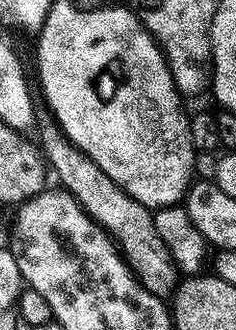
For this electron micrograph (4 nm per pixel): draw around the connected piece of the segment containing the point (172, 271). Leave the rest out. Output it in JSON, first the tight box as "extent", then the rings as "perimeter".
{"extent":[39,116,179,299],"perimeter":[[[42,116],[39,121],[39,148],[48,168],[57,172],[57,177],[61,180],[58,181],[60,188],[66,189],[93,219],[109,230],[117,248],[121,250],[121,256],[129,264],[139,283],[147,287],[147,291],[151,291],[151,295],[162,299],[172,298],[179,284],[179,270],[159,231],[155,231],[151,210],[127,195],[127,191],[120,189],[86,153],[65,137],[64,130],[52,116],[46,116]]]}

